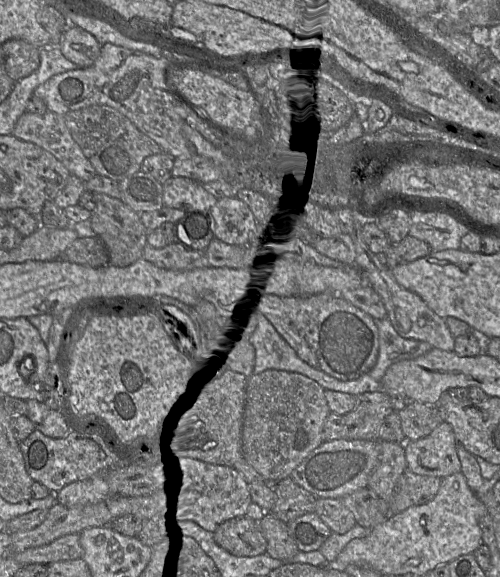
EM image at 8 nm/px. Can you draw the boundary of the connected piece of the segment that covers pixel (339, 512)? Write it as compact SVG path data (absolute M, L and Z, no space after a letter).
M317 498L314 512L334 533L344 534L357 524L353 513L339 498Z

